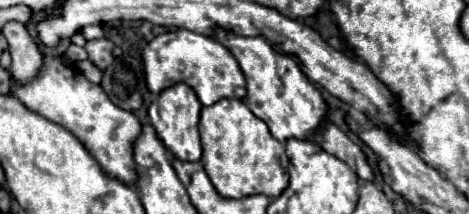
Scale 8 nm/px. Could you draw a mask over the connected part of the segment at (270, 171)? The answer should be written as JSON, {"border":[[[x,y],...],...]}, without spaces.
{"border":[[[224,98],[212,106],[204,106],[200,112],[200,138],[200,164],[220,196],[244,198],[264,194],[276,198],[288,186],[289,175],[282,162],[285,145],[270,134],[266,122],[256,118],[240,98]]]}

